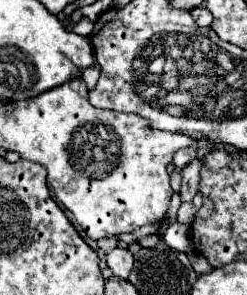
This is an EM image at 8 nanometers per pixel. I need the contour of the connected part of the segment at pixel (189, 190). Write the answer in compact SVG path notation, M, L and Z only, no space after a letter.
M193 159L191 165L185 165L183 169L183 181L181 181L181 201L191 201L195 193L199 191L199 173L201 173L203 161Z

